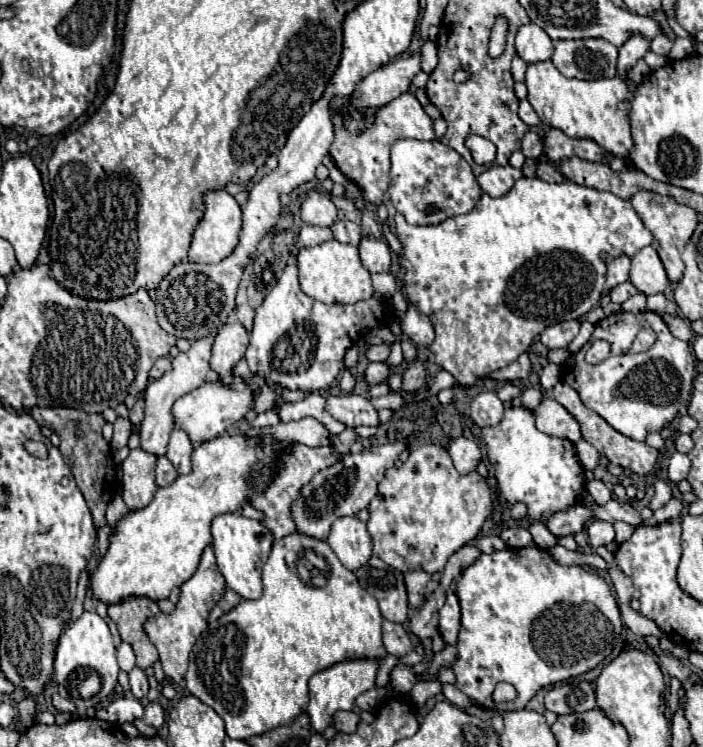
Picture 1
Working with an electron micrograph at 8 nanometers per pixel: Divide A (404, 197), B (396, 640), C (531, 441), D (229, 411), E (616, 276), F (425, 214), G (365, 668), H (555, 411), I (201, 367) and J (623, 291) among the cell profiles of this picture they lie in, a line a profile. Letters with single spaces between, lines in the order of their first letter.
A F
B
C
D
E
G
H
I
J

